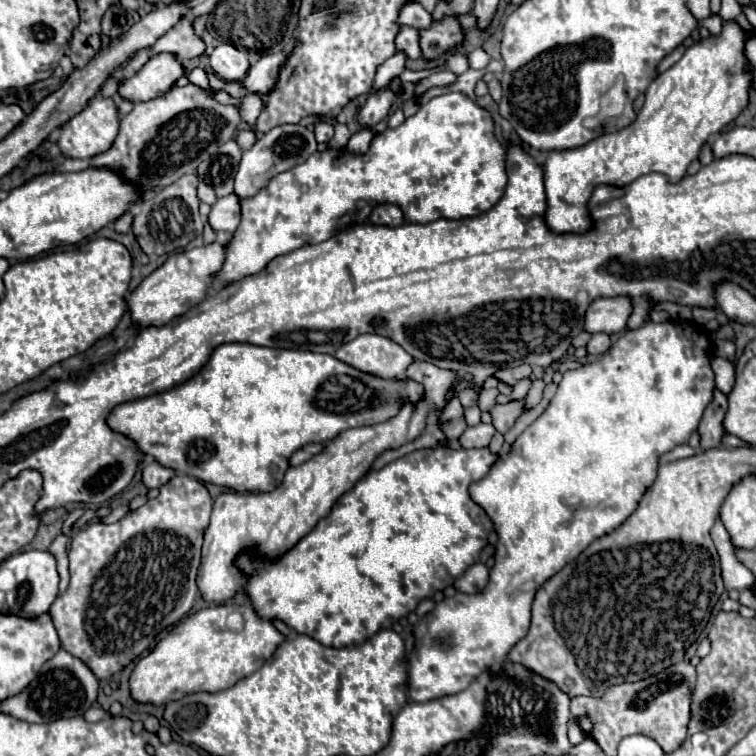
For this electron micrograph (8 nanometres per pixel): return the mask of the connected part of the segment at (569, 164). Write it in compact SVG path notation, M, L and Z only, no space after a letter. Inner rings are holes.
M723 23L723 31L717 37L709 37L701 43L695 43L685 51L685 55L665 73L661 73L645 91L645 105L637 113L637 121L627 129L611 135L601 135L599 139L571 149L571 151L553 151L543 163L543 179L547 193L547 211L545 225L553 233L587 233L595 221L591 219L589 199L599 185L627 187L631 181L645 173L663 173L669 181L681 181L691 161L699 157L701 147L709 141L711 135L721 133L741 109L747 105L747 89L751 85L751 75L743 73L745 55L743 55L745 33L735 23Z

